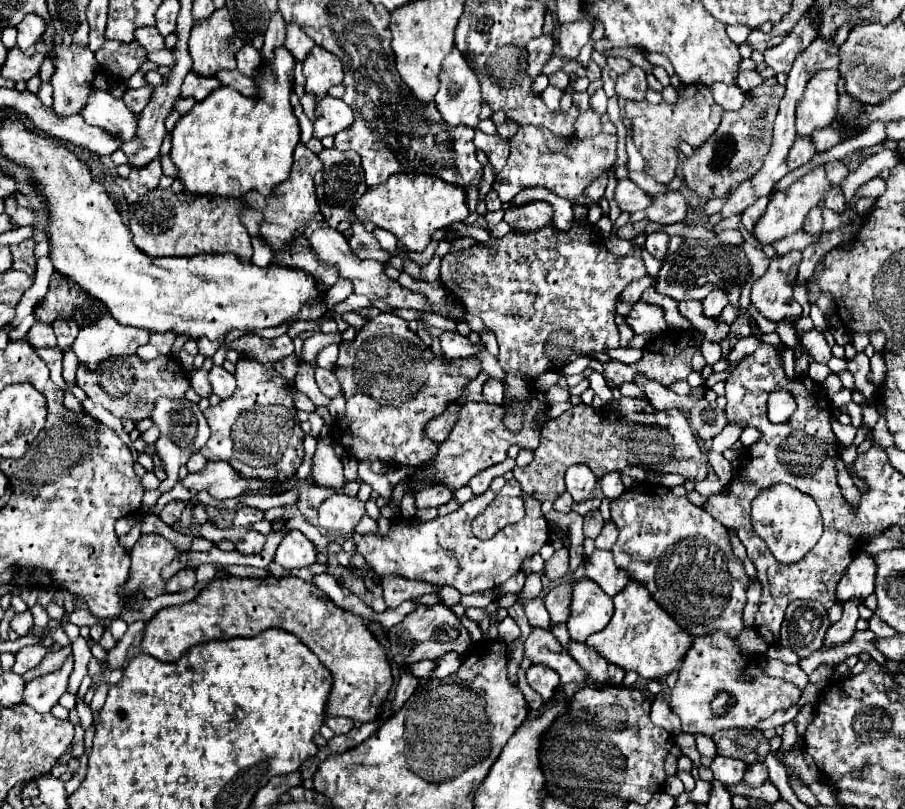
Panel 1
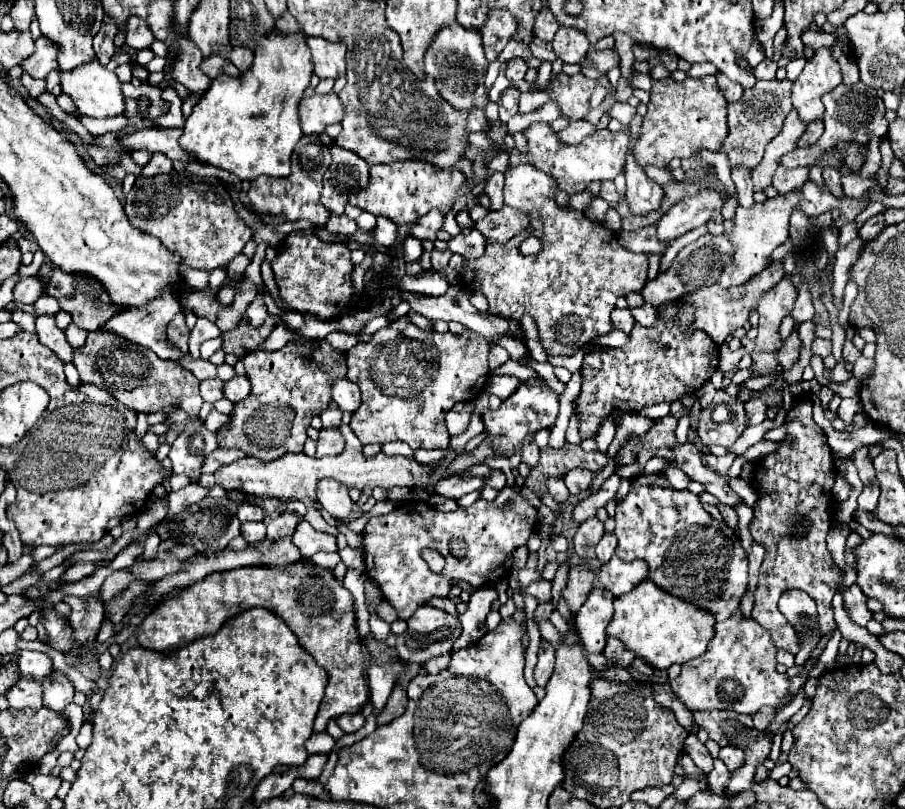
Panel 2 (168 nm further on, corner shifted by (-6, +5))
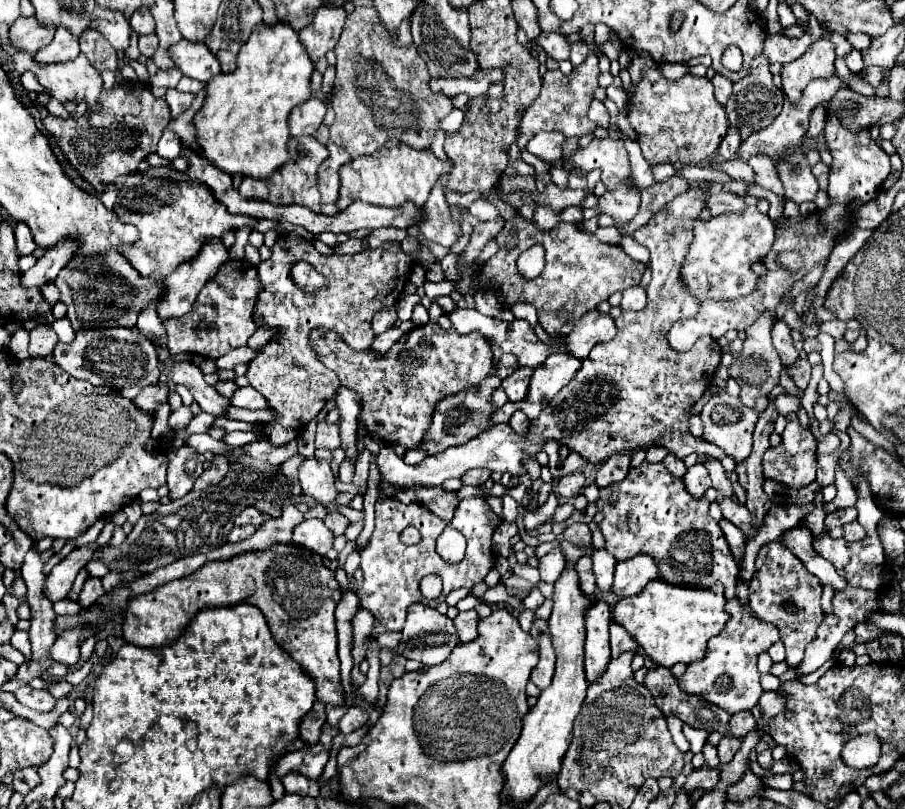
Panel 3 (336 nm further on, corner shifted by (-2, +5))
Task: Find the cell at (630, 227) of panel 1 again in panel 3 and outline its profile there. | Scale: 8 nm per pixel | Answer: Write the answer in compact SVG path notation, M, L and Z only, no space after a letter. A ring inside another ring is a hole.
M671 176L665 182L655 182L653 186L641 190L641 208L633 220L629 220L627 224L615 224L615 220L611 216L599 216L599 224L601 226L615 226L621 234L629 236L631 232L635 232L635 228L641 228L643 224L647 224L647 220L651 220L651 216L657 210L661 210L675 196L679 196L687 190L689 190L689 184L679 176Z

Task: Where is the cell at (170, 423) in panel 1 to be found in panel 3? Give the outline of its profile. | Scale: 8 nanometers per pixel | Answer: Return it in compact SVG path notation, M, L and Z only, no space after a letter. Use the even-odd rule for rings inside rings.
M191 446L167 450L165 456L169 460L167 462L167 486L169 486L169 492L171 492L169 496L175 500L175 498L185 496L193 488L195 480L203 472L205 456L199 454Z

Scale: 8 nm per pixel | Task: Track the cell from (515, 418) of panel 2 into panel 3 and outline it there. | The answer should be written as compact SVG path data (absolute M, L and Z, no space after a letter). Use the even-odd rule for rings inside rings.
M551 354L541 368L537 368L531 376L529 390L525 400L543 402L553 400L559 390L575 376L579 370L579 360L567 354Z

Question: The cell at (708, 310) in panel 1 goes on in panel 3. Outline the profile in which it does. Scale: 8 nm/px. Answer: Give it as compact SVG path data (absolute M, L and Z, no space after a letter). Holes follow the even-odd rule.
M749 206L745 212L729 212L713 216L707 222L695 220L693 242L681 268L681 276L687 282L691 294L701 302L705 298L731 300L749 294L757 284L753 264L763 262L775 240L775 224L757 206Z

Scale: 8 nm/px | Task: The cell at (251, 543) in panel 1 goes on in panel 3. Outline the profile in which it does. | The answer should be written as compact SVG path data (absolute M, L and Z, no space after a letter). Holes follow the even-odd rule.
M247 524L247 526L235 526L233 530L231 530L231 534L229 534L229 542L241 542L241 540L245 540L245 538L251 538L253 534L255 534L255 526L251 526L251 524Z

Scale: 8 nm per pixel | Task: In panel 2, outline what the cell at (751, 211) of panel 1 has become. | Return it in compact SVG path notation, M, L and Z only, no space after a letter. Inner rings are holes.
M733 166L731 168L731 180L739 192L739 204L750 208L755 204L753 198L753 182L751 182L751 170L745 166Z

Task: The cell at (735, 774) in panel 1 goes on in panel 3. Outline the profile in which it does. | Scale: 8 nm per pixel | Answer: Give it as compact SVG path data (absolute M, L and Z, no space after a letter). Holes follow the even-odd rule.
M723 738L723 740L719 742L719 746L717 746L721 764L731 762L733 756L735 756L735 752L739 750L739 746L741 746L741 740L739 740L739 738Z

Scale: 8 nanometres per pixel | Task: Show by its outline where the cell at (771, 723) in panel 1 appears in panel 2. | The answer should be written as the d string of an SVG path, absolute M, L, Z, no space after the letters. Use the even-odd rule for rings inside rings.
M759 708L759 710L753 714L753 726L755 726L757 730L767 728L767 724L771 722L771 716L775 716L771 708Z

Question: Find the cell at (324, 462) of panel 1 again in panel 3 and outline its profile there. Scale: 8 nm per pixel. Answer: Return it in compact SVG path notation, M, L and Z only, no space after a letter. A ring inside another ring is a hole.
M321 420L321 422L317 424L315 448L327 448L327 450L337 450L337 448L341 448L339 426L337 426L337 424L327 424L325 420Z

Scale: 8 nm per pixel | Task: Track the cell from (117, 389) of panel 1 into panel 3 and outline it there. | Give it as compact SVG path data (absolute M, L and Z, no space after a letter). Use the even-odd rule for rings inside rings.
M89 328L77 332L71 344L57 344L55 364L75 378L87 380L93 386L107 386L117 390L127 400L133 400L149 384L157 384L161 370L157 366L155 346L139 336L131 334L129 328ZM107 368L107 370L103 370Z

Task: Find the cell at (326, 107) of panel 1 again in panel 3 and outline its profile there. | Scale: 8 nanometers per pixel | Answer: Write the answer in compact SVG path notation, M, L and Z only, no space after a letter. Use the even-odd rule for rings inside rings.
M309 98L303 104L295 106L289 116L291 136L305 136L315 134L327 114L327 104L319 98Z

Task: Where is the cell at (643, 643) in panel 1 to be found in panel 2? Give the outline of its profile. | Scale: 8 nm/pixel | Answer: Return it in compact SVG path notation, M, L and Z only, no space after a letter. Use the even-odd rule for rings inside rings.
M651 580L641 582L629 594L615 598L615 614L607 626L607 636L619 638L627 648L643 656L653 668L685 664L701 656L715 634L715 616L691 602L663 592Z

